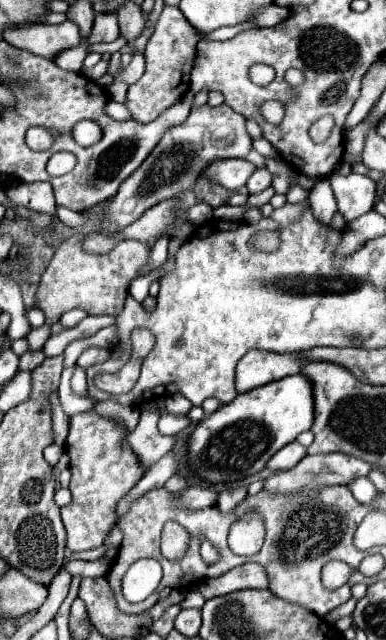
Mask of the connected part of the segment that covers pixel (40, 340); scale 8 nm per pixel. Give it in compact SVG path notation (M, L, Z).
M75 234L55 250L53 260L49 262L41 286L37 290L35 308L41 308L47 316L46 324L40 329L32 329L27 335L29 350L42 350L50 337L50 324L53 325L65 312L73 308L83 308L87 314L113 314L117 316L123 310L129 282L137 276L137 270L147 262L149 248L143 242L119 240L109 254L93 254L83 250L85 234Z

